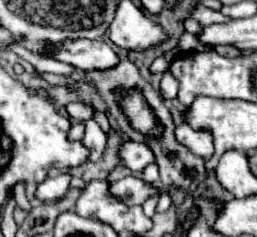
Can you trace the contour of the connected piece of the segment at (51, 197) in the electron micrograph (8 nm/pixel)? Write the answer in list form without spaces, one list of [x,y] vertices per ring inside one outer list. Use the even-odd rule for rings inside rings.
[[[59,173],[55,177],[47,177],[43,183],[39,183],[35,195],[41,201],[57,201],[57,199],[61,199],[67,193],[69,181],[71,181],[69,173]]]

